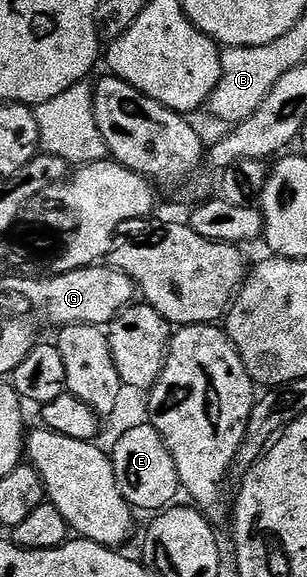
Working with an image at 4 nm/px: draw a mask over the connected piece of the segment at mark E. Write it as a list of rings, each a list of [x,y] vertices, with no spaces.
[[[149,424],[129,427],[116,440],[115,451],[112,449],[109,457],[113,464],[117,488],[121,488],[121,496],[125,496],[125,500],[136,511],[162,512],[181,494],[177,464],[173,464],[173,456],[169,456],[165,440],[161,440],[161,436]]]

